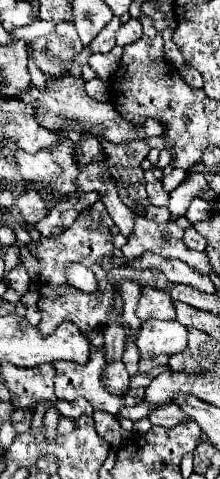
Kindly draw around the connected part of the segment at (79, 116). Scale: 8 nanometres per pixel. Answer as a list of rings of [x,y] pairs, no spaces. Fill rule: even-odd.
[[[65,76],[65,78],[53,80],[53,82],[51,82],[51,78],[47,78],[45,92],[31,86],[31,90],[21,96],[21,100],[35,108],[35,116],[37,116],[41,126],[47,126],[49,130],[59,132],[59,136],[63,136],[65,140],[71,140],[75,146],[81,142],[81,138],[85,134],[105,138],[113,144],[165,134],[165,126],[161,126],[161,122],[157,122],[155,118],[147,118],[143,126],[133,126],[133,122],[123,120],[121,114],[109,102],[97,102],[91,96],[87,96],[83,84],[85,84],[83,80],[73,78],[73,76]]]

